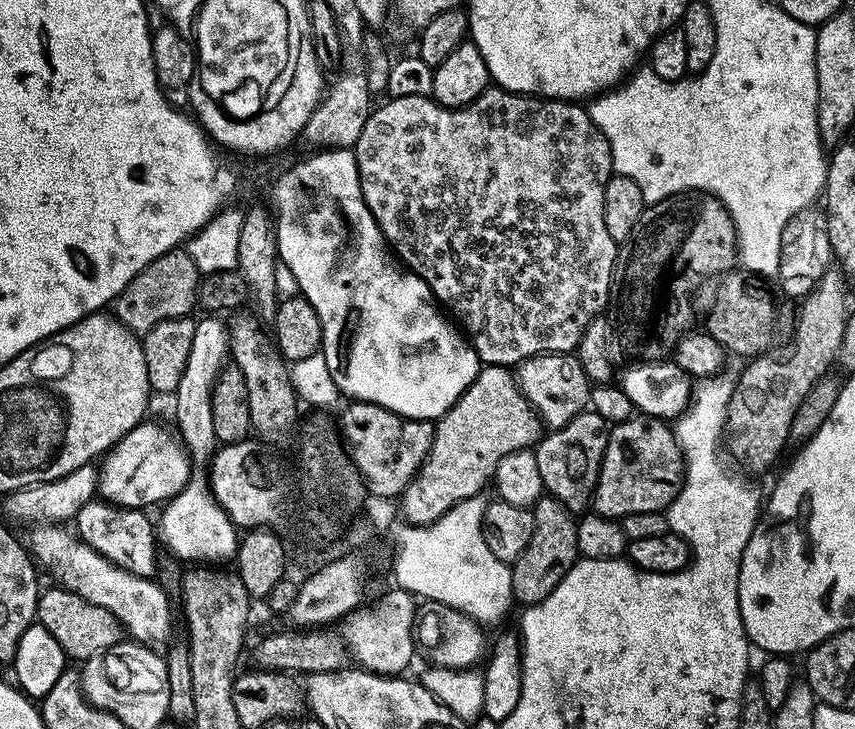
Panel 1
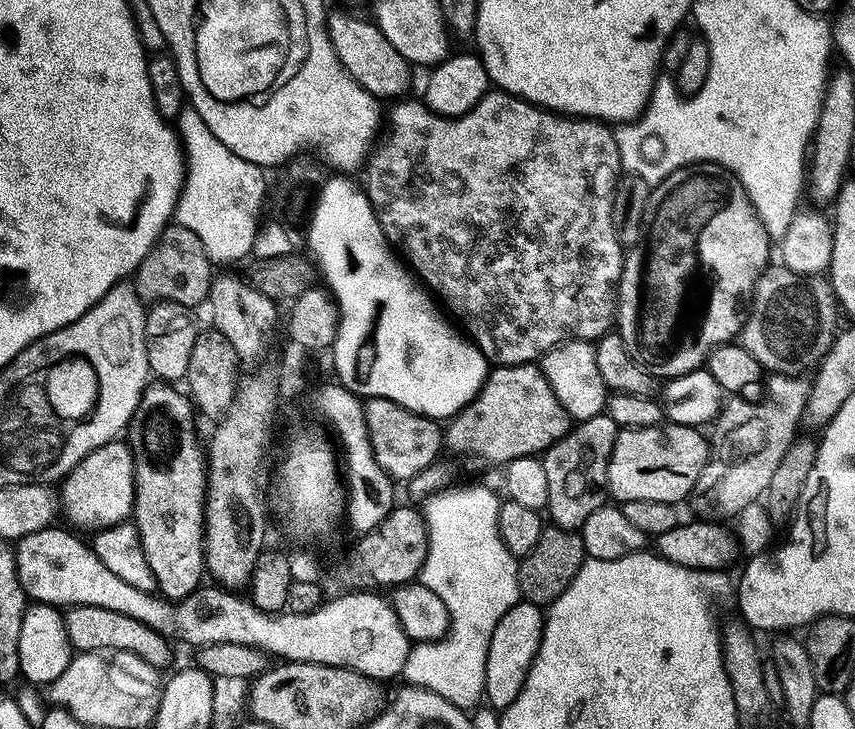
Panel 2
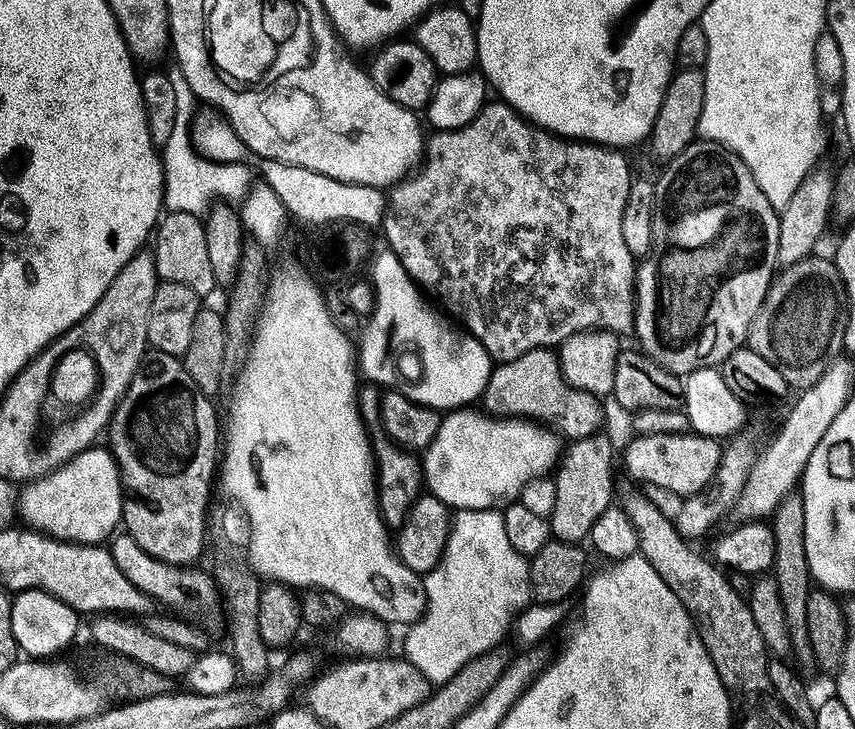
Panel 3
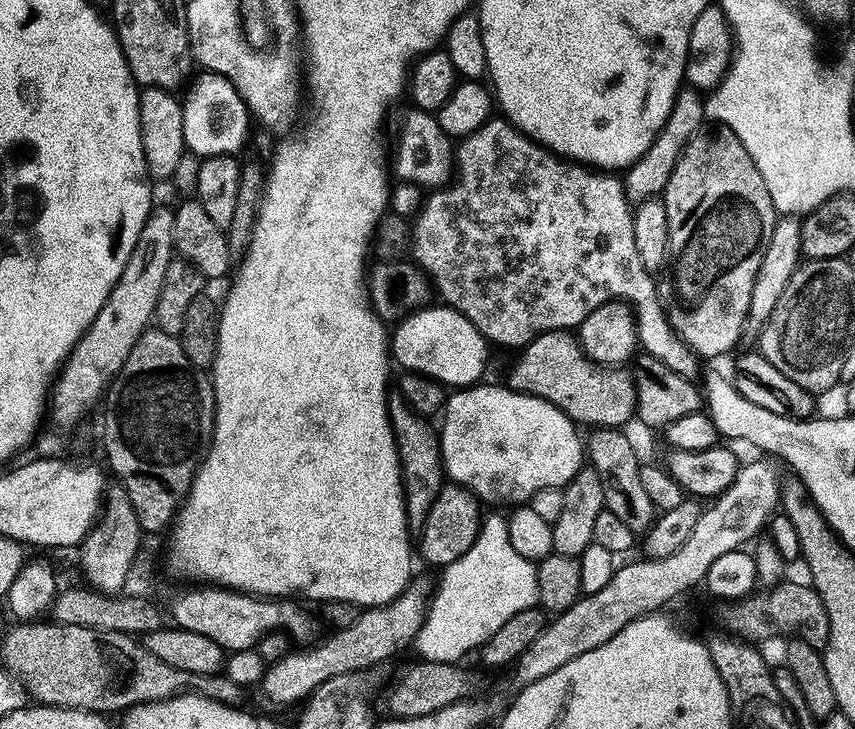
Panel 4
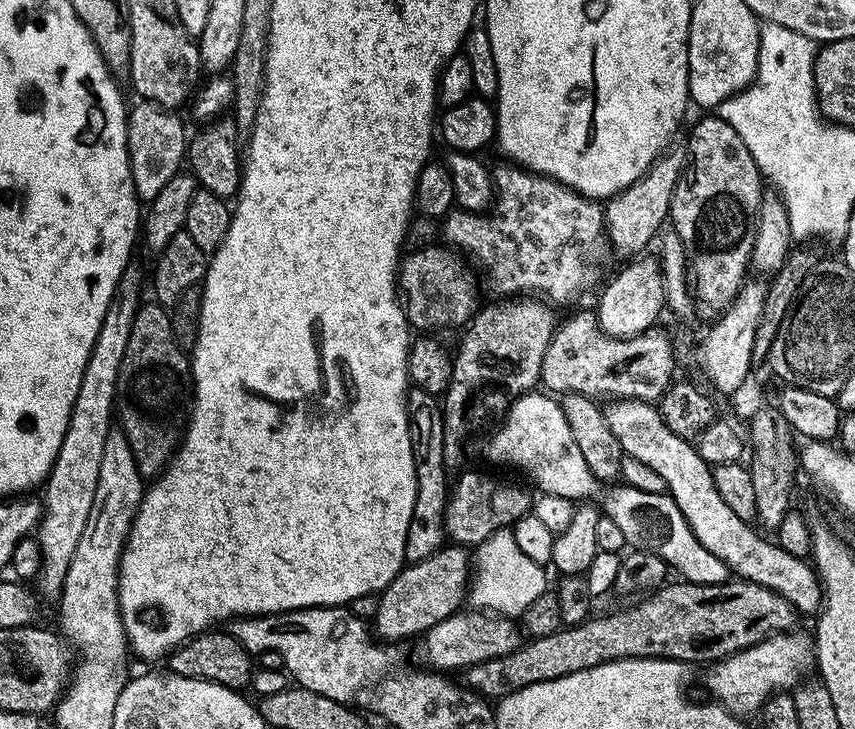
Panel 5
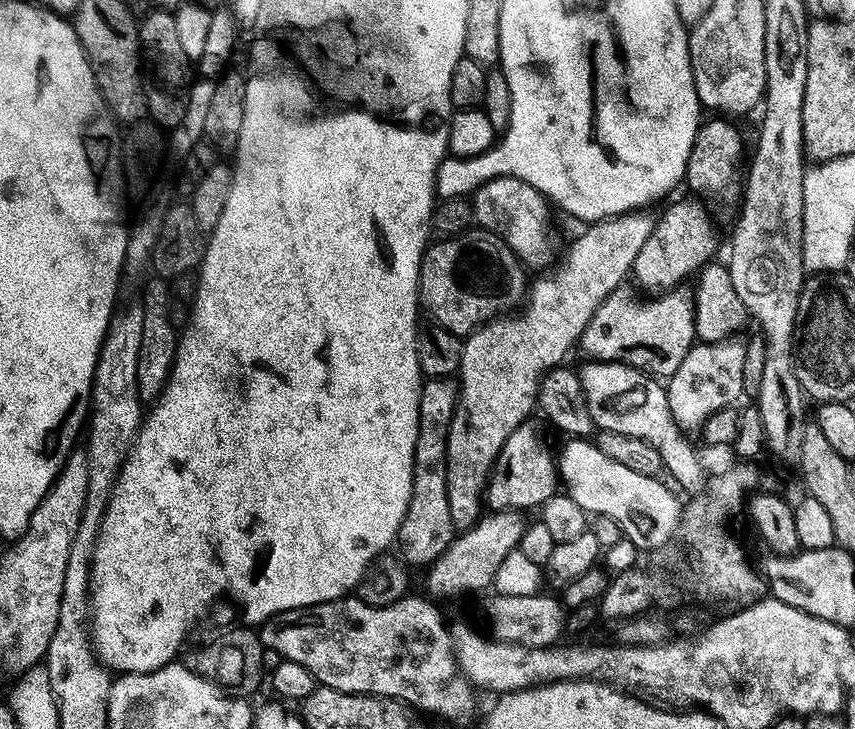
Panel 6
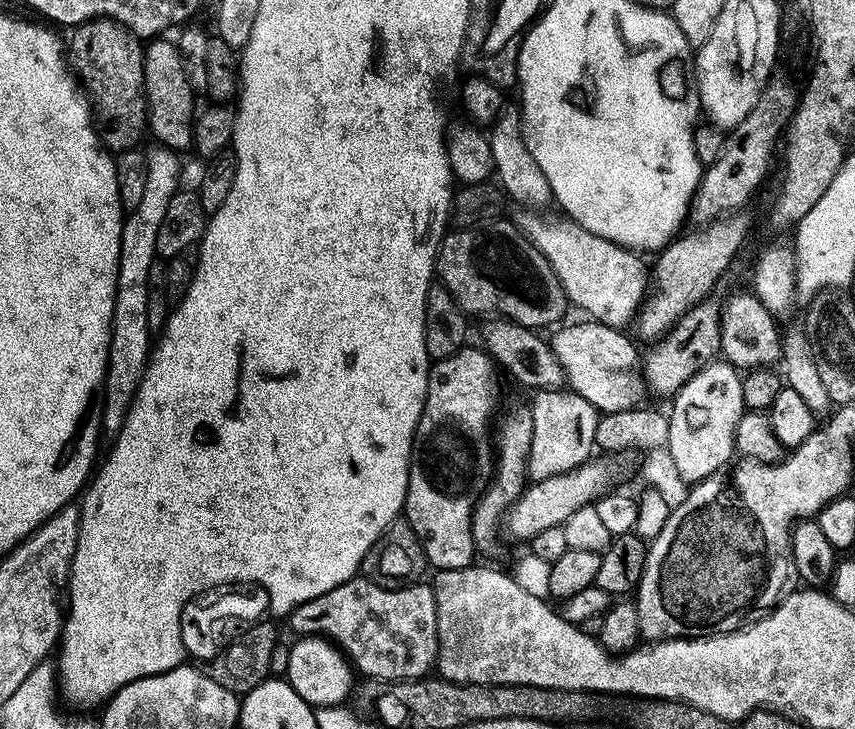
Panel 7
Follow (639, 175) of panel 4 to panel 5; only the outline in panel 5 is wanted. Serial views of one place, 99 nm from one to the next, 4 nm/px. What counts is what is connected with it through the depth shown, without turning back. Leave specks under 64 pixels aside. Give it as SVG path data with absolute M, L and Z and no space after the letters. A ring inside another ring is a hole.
M675 150L669 151L652 165L652 169L641 180L607 201L606 240L612 243L612 248L618 255L628 256L624 258L635 257L645 251L643 248L651 240L653 243L657 239L672 211L672 195L676 193L676 184L684 170L684 161L685 157L681 153L679 156Z

